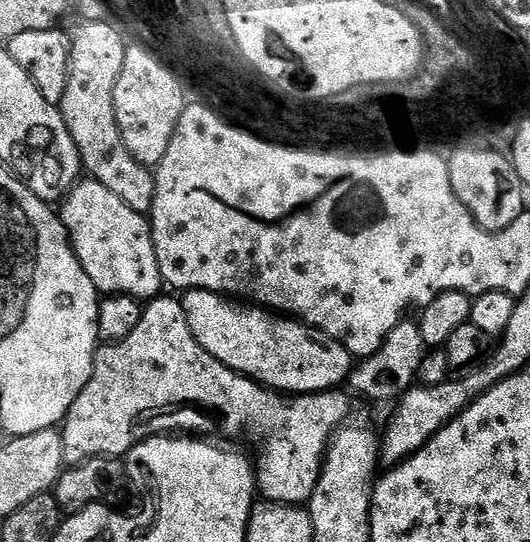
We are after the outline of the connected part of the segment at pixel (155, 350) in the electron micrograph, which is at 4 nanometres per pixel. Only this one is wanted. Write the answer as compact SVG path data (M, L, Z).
M160 295L144 308L141 323L133 327L133 335L107 343L95 354L95 367L89 383L77 395L73 407L61 422L63 460L68 466L92 459L122 458L134 445L160 435L211 435L248 437L259 444L259 458L254 458L255 480L262 500L276 505L306 506L317 485L323 459L332 437L344 424L351 405L343 391L309 393L292 399L274 389L252 381L250 377L225 367L206 353L189 331L183 302L178 296Z

